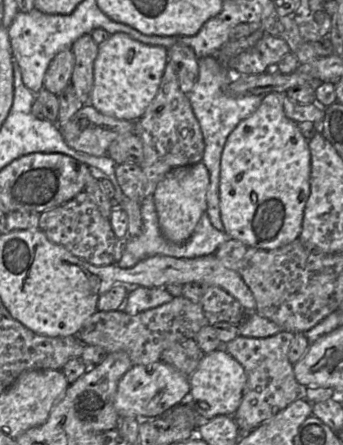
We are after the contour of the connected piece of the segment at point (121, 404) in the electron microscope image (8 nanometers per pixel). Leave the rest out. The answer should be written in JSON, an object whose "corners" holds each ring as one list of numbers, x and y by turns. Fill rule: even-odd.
{"corners":[[159,361,150,365,134,365,118,382,114,407,120,418,153,420,170,408,188,400,189,392,189,377,169,364]]}

